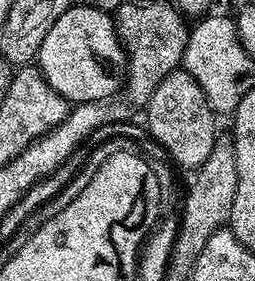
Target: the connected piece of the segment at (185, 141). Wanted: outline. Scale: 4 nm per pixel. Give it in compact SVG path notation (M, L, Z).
M180 67L161 79L157 91L153 91L149 99L145 116L152 139L168 153L166 156L176 166L184 165L188 171L194 171L201 163L205 163L205 159L209 159L209 151L213 151L217 136L216 118L207 106L201 87L197 87L186 69Z

